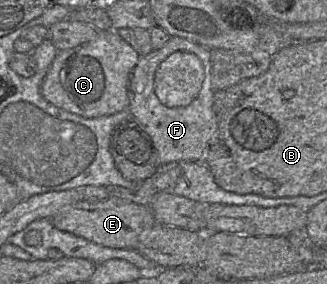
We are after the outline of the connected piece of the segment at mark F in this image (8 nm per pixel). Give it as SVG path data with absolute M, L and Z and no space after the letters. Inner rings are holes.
M174 36L163 48L153 50L139 58L128 78L128 110L150 136L157 151L160 166L178 165L179 162L204 162L206 149L217 129L217 119L213 111L214 93L211 82L210 50L201 45ZM175 52L196 55L204 69L204 80L198 96L188 106L168 108L159 101L154 92L154 78L159 65Z

